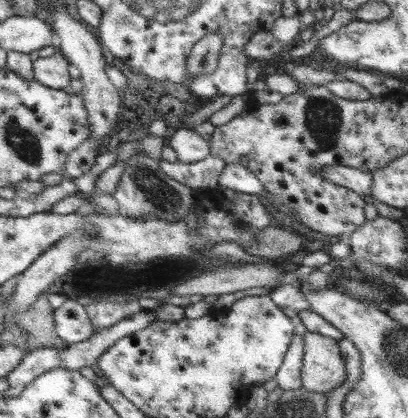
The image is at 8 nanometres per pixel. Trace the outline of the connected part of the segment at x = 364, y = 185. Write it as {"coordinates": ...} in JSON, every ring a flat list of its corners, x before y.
{"coordinates":[[332,165,332,167,322,167,318,174,336,185,347,187,362,197,372,196,372,174,370,172,345,165]]}

